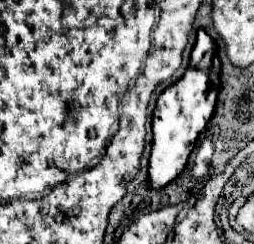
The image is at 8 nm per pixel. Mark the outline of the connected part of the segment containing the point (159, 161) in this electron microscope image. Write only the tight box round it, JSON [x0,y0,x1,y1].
[148,30,220,190]

